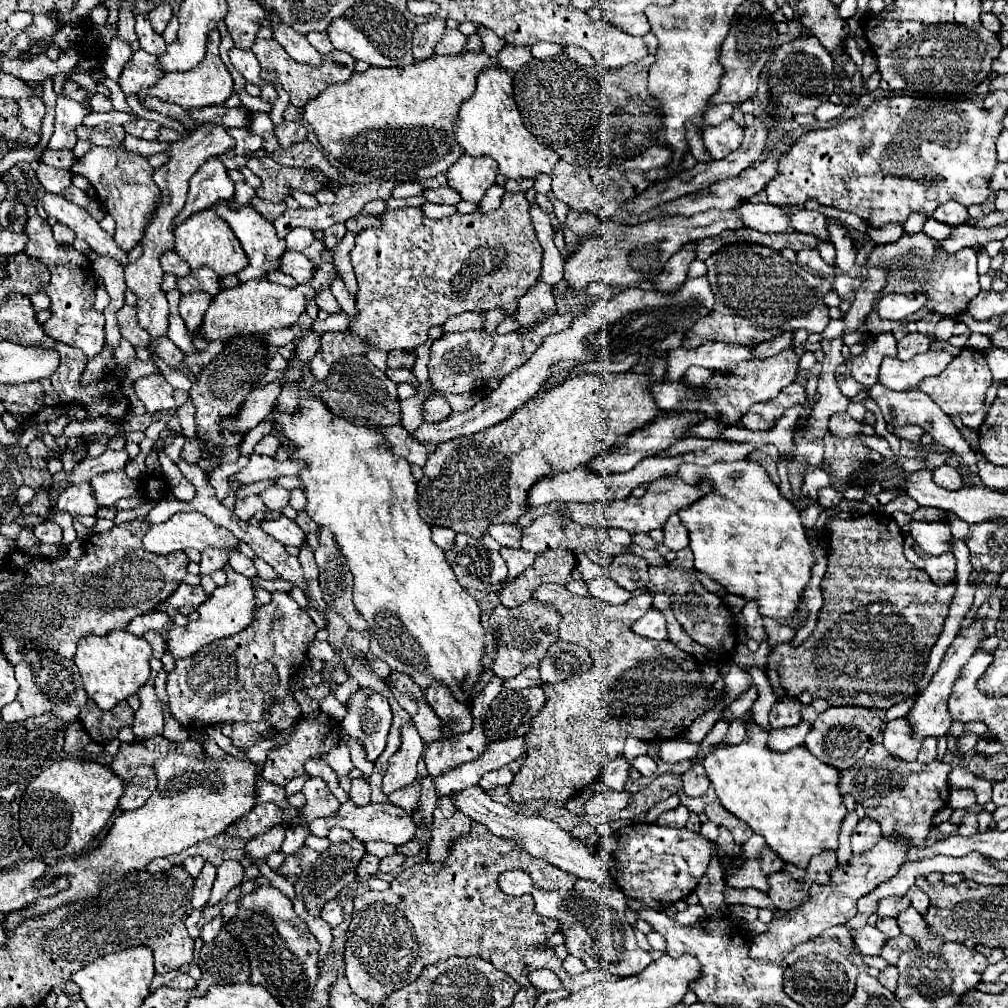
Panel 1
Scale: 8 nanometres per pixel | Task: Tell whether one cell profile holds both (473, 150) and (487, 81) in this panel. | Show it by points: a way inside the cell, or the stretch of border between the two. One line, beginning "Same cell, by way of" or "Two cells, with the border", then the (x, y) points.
Same cell, by way of (475, 148)

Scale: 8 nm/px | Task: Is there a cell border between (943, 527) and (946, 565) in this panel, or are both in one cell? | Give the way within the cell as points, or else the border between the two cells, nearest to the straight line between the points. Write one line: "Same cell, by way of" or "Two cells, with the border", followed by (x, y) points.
Two cells, with the border (909, 535), (913, 538), (913, 541), (916, 542), (916, 544), (927, 555), (939, 556), (942, 555), (944, 552), (952, 552)

